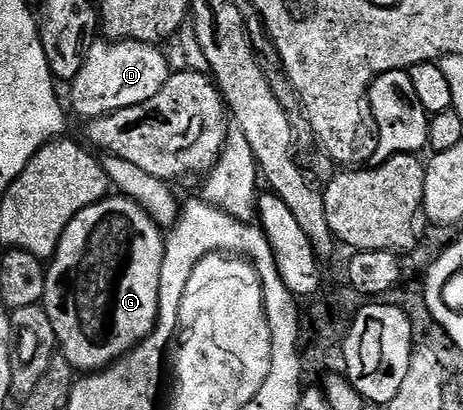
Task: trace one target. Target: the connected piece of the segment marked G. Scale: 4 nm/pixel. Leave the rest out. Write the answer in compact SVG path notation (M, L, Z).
M127 195L105 197L104 200L82 210L66 227L60 245L56 249L56 256L51 258L50 264L47 266L48 278L46 279L46 291L42 304L46 315L50 315L50 323L54 323L54 335L56 336L59 356L66 358L73 370L84 375L91 375L101 369L106 369L108 366L116 364L120 358L127 357L140 342L150 336L153 329L157 328L156 316L160 313L160 284L162 284L160 272L162 271L162 263L166 259L166 253L164 253L166 237L165 234L163 237L160 233L163 233L161 226L157 225L155 219L137 201L132 200Z

